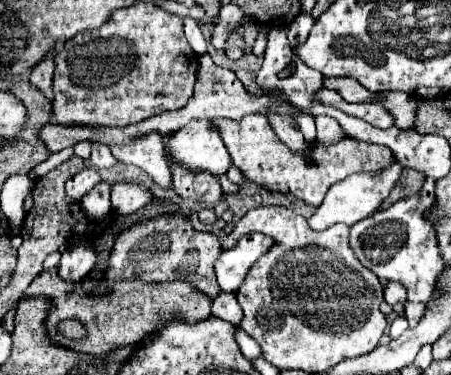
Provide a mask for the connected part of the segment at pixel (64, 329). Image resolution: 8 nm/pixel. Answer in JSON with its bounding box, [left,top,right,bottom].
[58,320,86,338]

